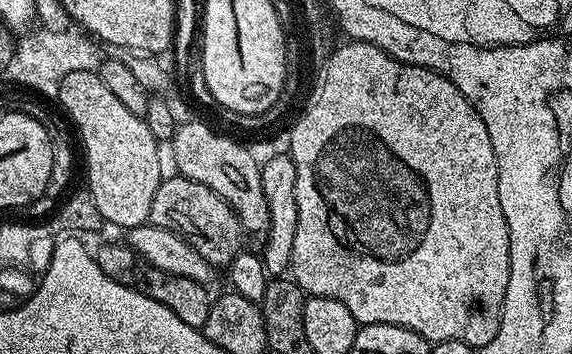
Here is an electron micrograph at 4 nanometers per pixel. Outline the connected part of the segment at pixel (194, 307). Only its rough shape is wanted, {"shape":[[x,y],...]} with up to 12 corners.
{"shape":[[126,243],[94,250],[117,283],[202,329],[213,300],[202,281],[153,267]]}

